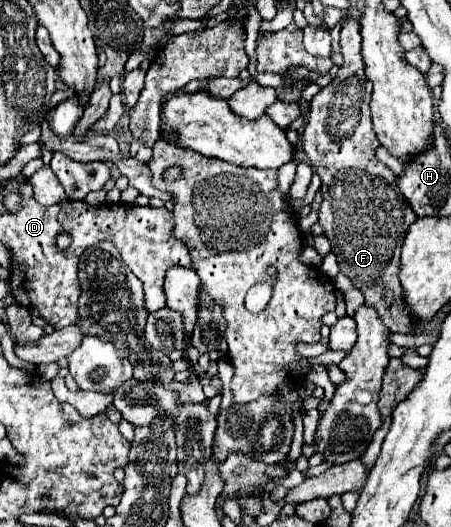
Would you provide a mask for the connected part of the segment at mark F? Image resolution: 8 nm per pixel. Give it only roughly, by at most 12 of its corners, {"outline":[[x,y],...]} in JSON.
{"outline":[[358,20],[300,140],[340,272],[414,334],[398,266],[418,216],[374,156]]}

